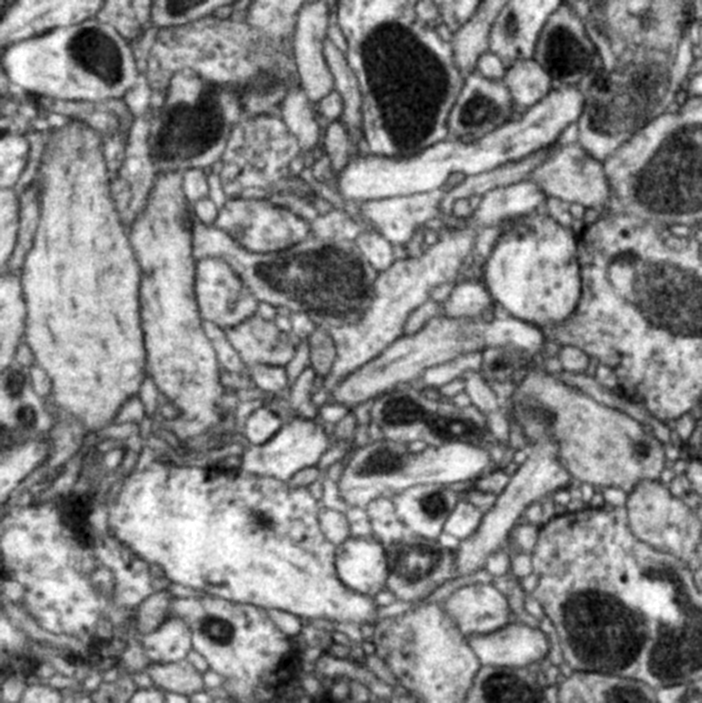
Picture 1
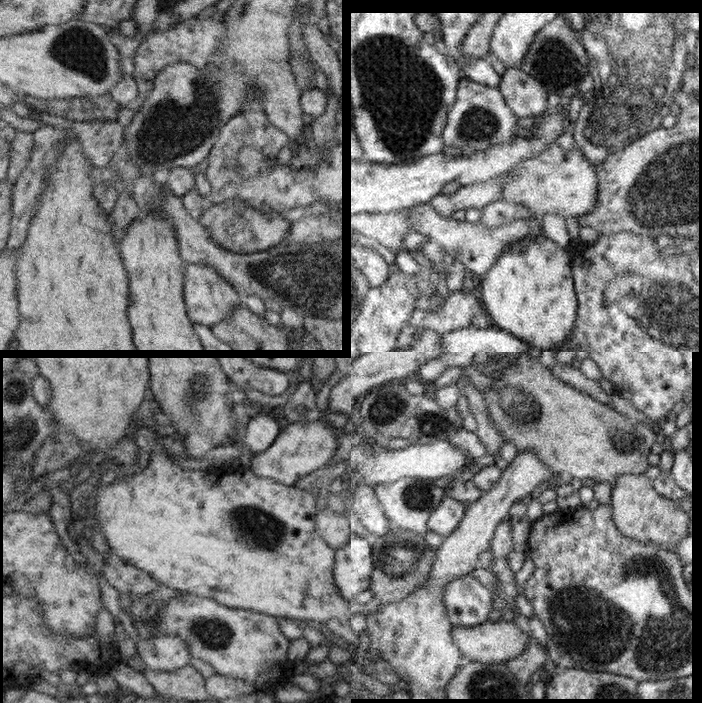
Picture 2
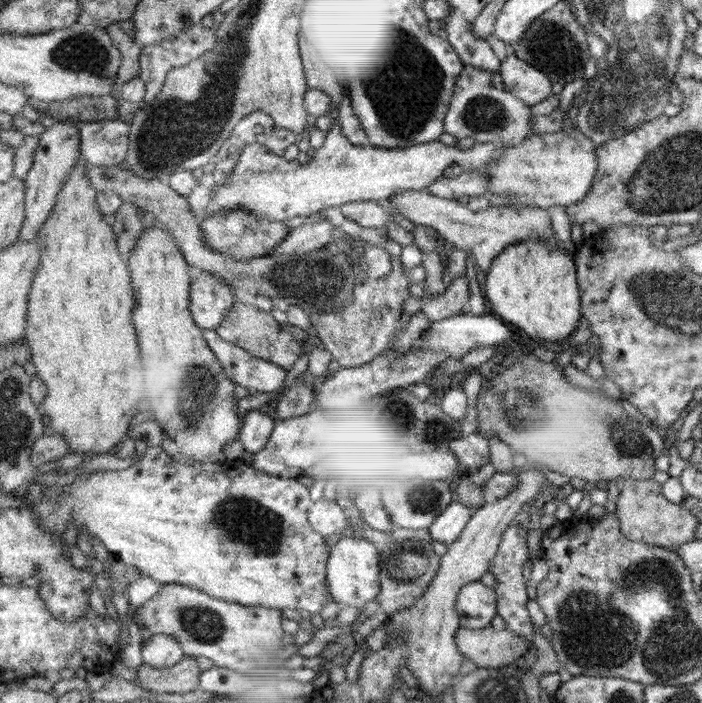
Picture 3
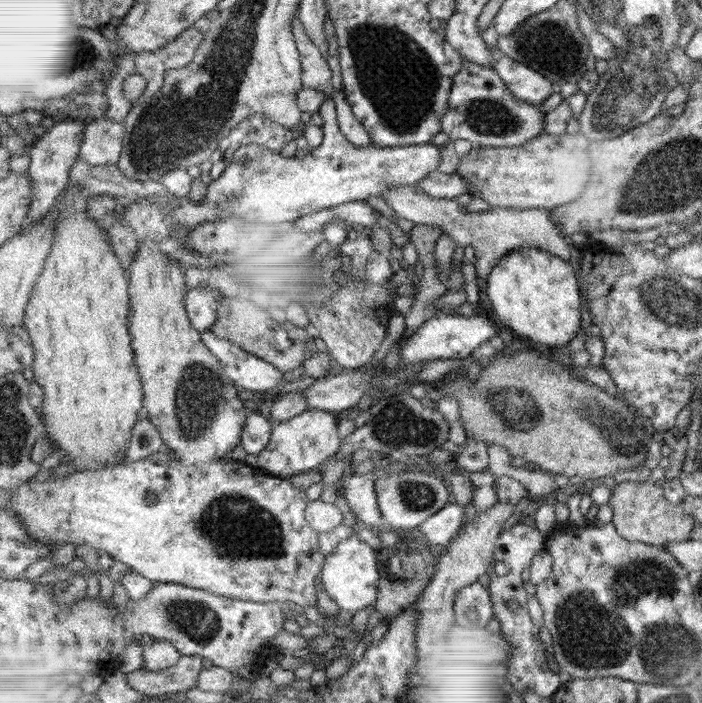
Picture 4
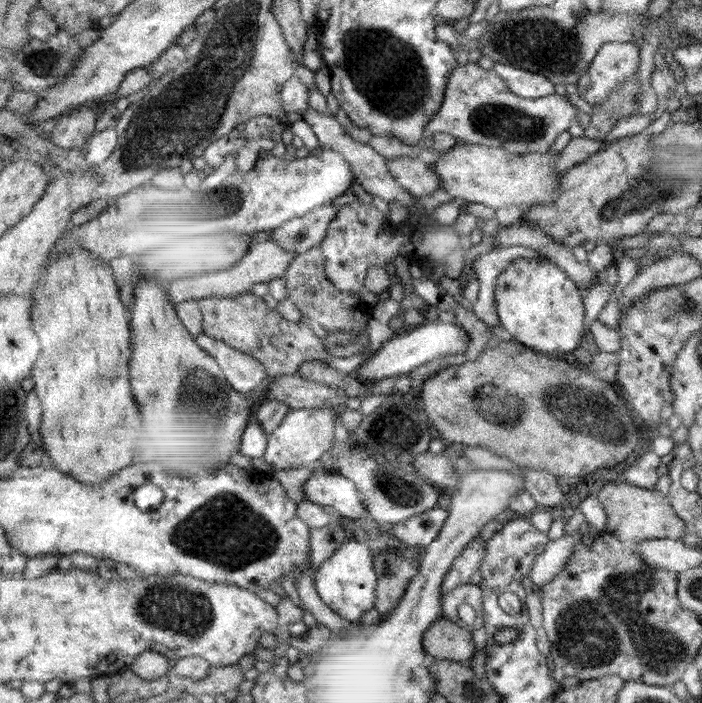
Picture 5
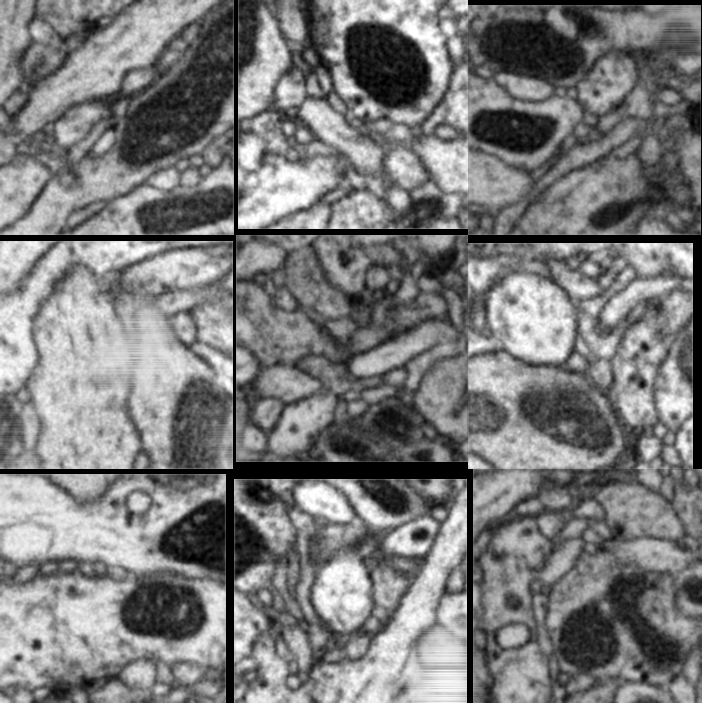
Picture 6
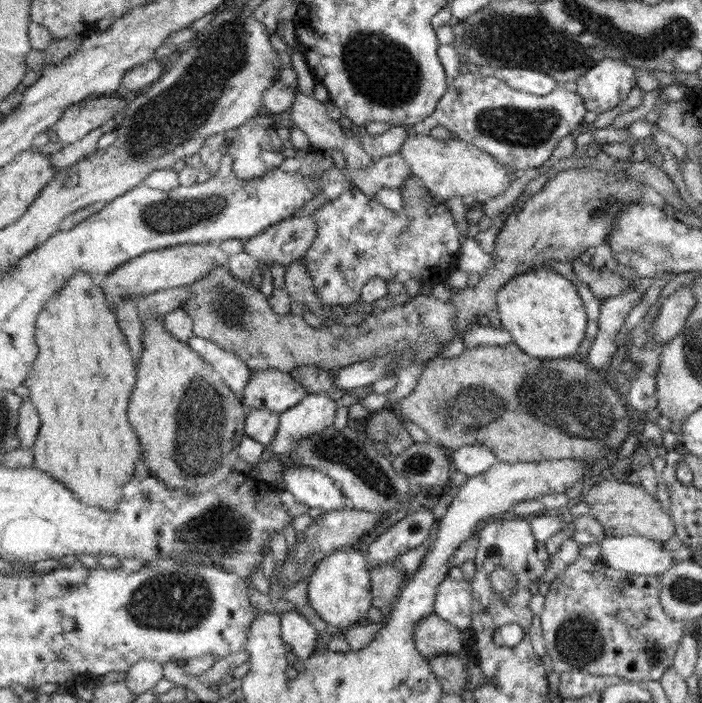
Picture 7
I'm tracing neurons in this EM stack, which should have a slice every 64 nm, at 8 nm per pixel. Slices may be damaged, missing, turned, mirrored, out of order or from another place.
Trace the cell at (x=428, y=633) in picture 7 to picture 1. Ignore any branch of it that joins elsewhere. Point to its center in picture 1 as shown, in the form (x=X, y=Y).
(x=517, y=646)

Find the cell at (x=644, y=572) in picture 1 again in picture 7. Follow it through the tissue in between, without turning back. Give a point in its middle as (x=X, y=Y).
(x=599, y=620)

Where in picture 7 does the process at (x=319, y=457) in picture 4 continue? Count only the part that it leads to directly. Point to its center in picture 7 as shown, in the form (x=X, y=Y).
(x=316, y=413)

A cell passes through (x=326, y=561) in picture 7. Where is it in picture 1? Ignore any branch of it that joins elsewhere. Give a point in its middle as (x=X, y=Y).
(x=363, y=562)

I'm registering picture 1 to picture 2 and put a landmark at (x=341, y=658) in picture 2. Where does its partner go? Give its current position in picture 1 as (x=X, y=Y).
(x=338, y=652)

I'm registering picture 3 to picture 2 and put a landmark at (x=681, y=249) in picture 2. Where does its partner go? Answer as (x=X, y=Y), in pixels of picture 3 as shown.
(x=684, y=237)

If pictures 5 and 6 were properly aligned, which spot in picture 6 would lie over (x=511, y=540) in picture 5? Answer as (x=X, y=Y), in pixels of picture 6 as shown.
(x=516, y=540)

